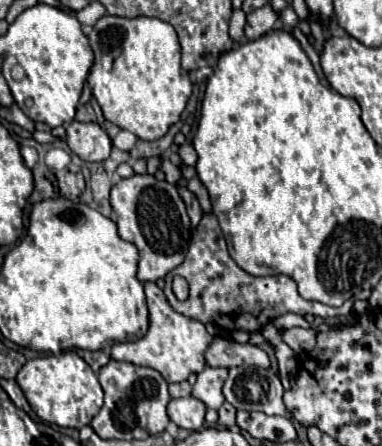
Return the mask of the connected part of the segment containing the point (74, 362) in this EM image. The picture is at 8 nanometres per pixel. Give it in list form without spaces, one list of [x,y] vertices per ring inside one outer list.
[[[75,351],[45,355],[27,361],[17,373],[17,383],[23,389],[33,411],[43,421],[55,423],[59,427],[81,429],[83,425],[91,423],[91,419],[97,415],[97,411],[103,405],[103,389],[95,373]]]

